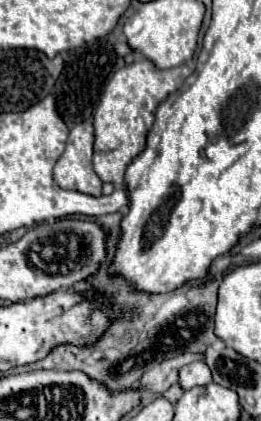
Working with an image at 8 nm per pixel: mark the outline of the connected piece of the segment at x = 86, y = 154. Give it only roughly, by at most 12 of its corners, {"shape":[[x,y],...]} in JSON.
{"shape":[[73,126],[55,164],[65,190],[99,196],[93,126]]}

